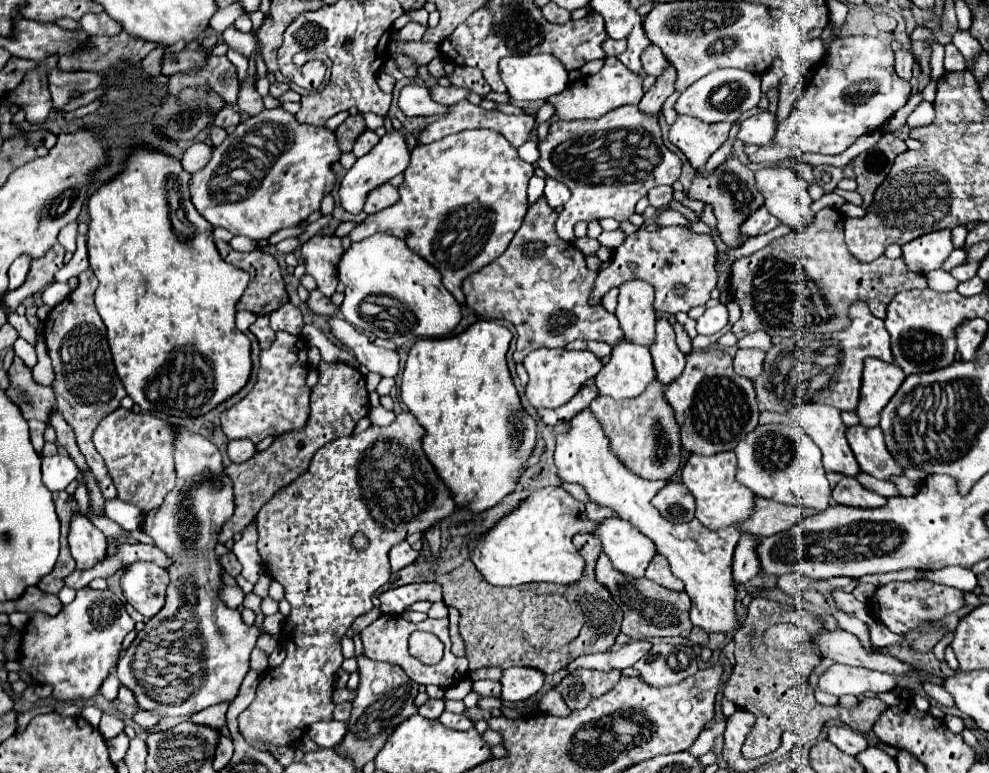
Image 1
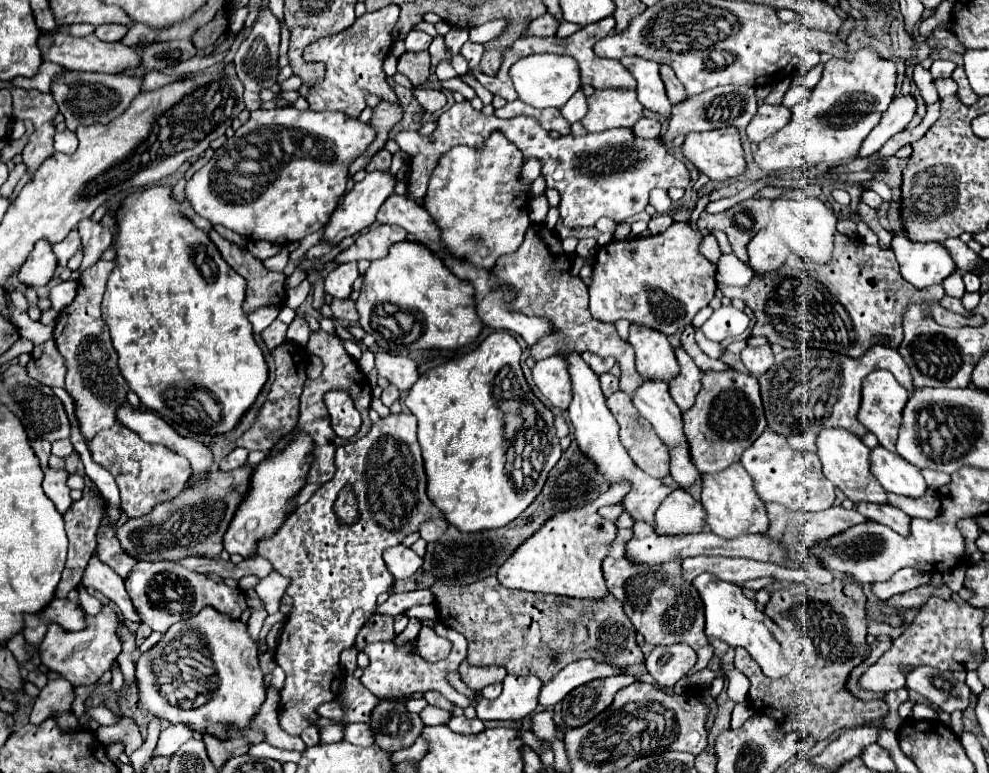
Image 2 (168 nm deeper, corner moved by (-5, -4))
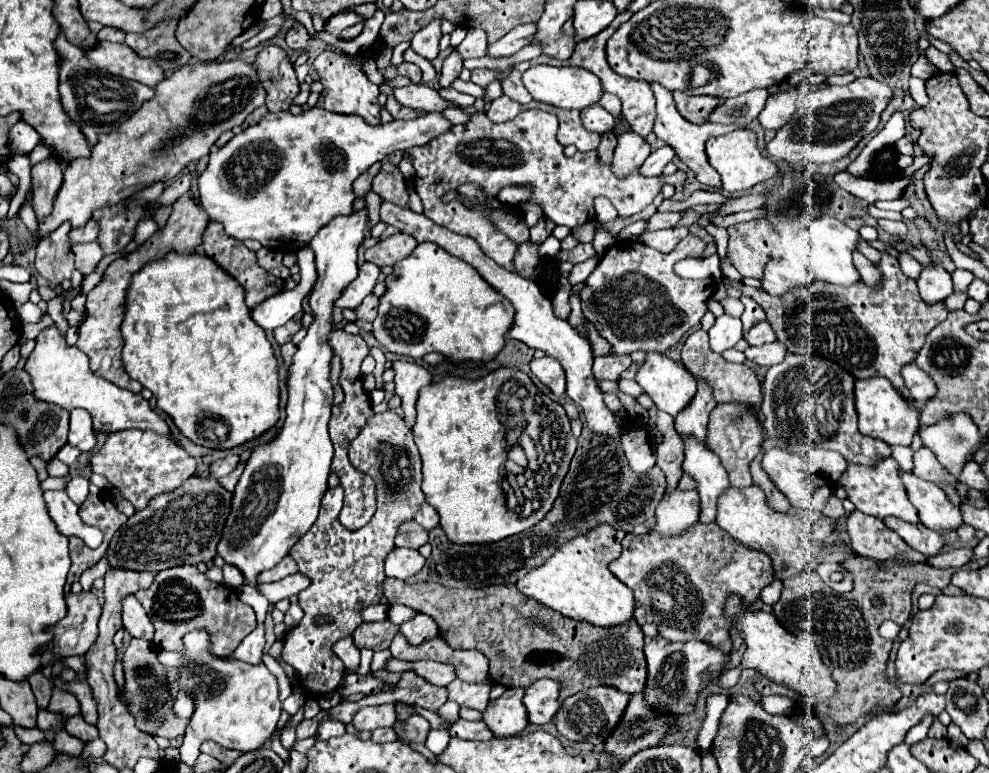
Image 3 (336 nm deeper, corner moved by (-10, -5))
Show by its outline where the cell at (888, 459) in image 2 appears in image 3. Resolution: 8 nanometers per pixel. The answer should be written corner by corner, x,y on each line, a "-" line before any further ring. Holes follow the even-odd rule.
904,470
900,472
900,478
906,486
910,502
918,508
920,520
926,528
936,532
946,532
946,530
954,532
964,524
960,508
952,504
934,482
922,480

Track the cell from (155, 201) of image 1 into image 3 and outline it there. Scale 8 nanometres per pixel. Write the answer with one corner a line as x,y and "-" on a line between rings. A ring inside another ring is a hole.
170,252
166,258
146,264
138,274
134,274
128,290
122,336
122,362
128,376
154,394
158,408
166,412
174,420
176,428
192,442
206,448
226,450
242,446
276,426
280,418
280,386
278,362
272,344
268,342
266,332
250,318
242,286
208,256
198,252
192,256
-
204,418
226,422
226,440
218,440
212,430
202,428

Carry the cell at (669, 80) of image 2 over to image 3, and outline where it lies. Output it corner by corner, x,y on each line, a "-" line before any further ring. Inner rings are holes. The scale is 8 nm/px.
674,92
674,102
678,112
692,124
706,124
706,116
710,116
710,112
722,104
722,100
716,96
686,96
684,92

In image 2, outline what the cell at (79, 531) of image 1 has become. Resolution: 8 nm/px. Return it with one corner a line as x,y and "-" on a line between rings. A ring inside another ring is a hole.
93,555
89,559
81,581
85,587
93,587
93,589
101,591
105,597
109,597
119,607
119,611
125,619
139,623
135,607
131,605
131,599
125,591
125,581
107,563
101,563
101,559
97,555

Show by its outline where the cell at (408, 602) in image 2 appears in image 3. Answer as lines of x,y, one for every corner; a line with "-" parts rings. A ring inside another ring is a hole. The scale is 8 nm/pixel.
376,604
376,606
370,606
370,608
364,608
364,610
362,610
362,620
364,620
364,622
386,620
386,608
388,608
388,606
382,606
382,604

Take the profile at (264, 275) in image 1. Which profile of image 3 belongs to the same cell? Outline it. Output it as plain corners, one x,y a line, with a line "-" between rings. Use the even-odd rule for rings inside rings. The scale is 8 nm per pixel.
212,220
212,222
208,224
202,240
204,240
204,242
202,242
204,254
206,254
208,258
214,258
214,262
216,262
218,266
222,266
222,270
224,270
226,274
230,274
230,276
246,290
246,306
248,306
248,308
258,306
262,300
266,300
266,298
270,298
270,296
274,296
274,294
278,294
278,292
282,290
282,284
284,284
284,282
282,282
280,278
274,278
274,276
268,274
266,270
262,270
262,268
258,266
258,262
256,262
256,254
254,254
250,248
246,248
242,242
226,236
222,224
218,224
216,220

